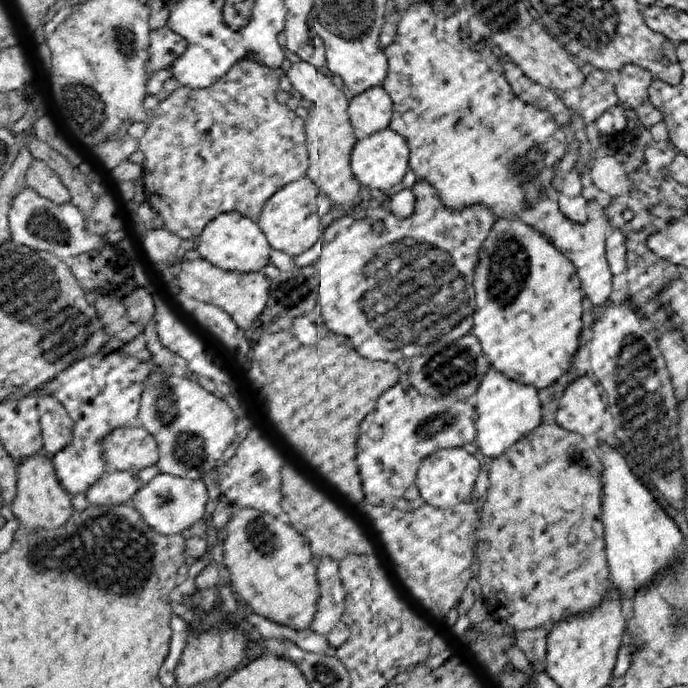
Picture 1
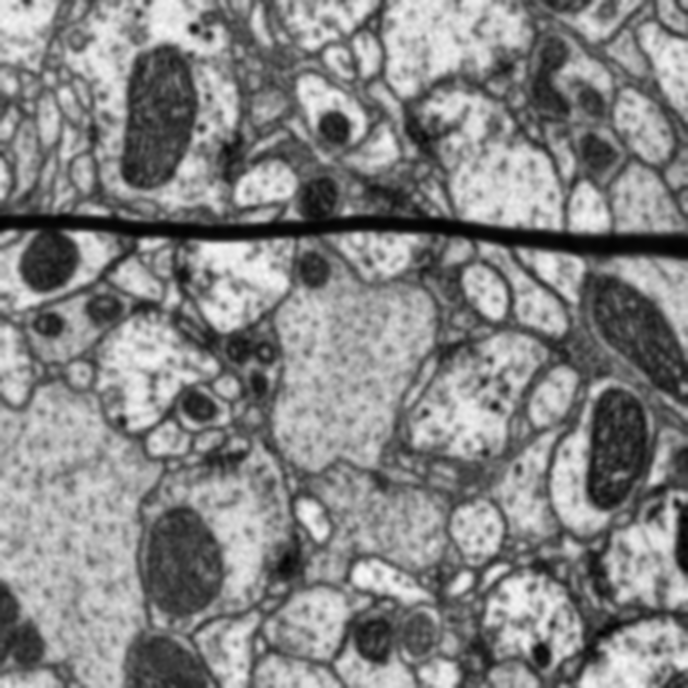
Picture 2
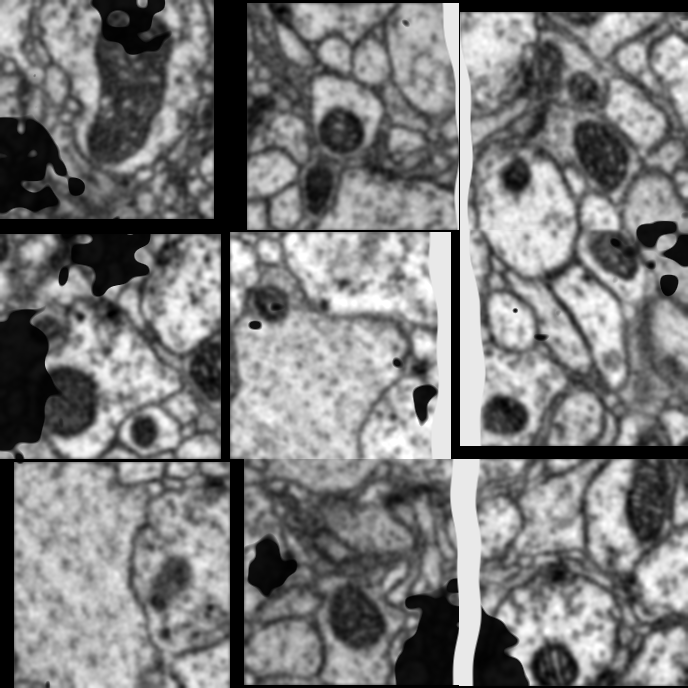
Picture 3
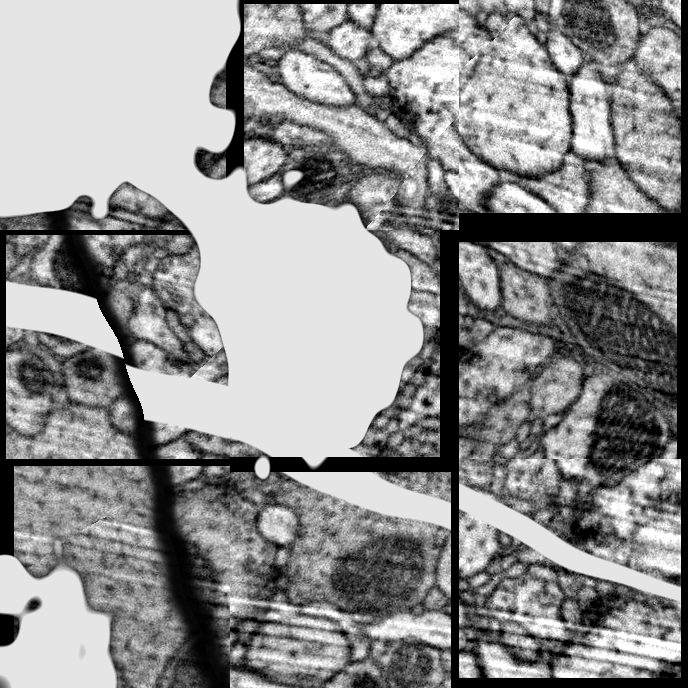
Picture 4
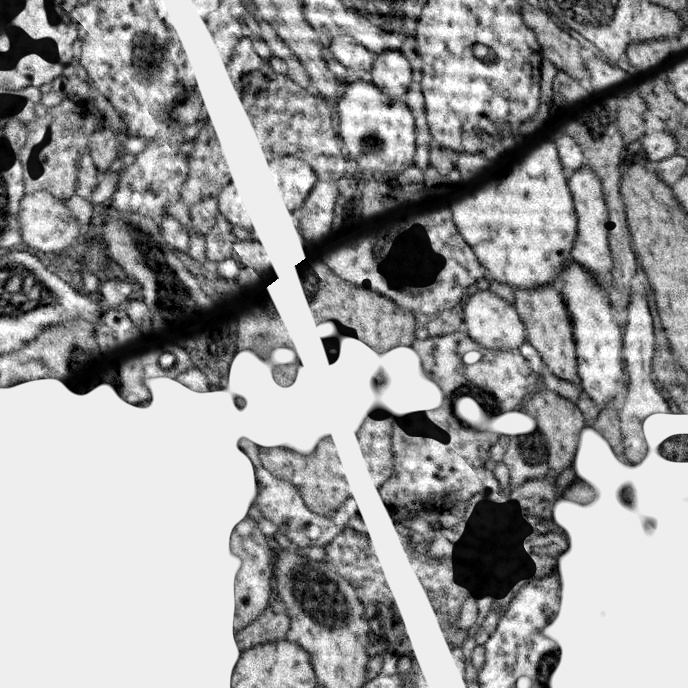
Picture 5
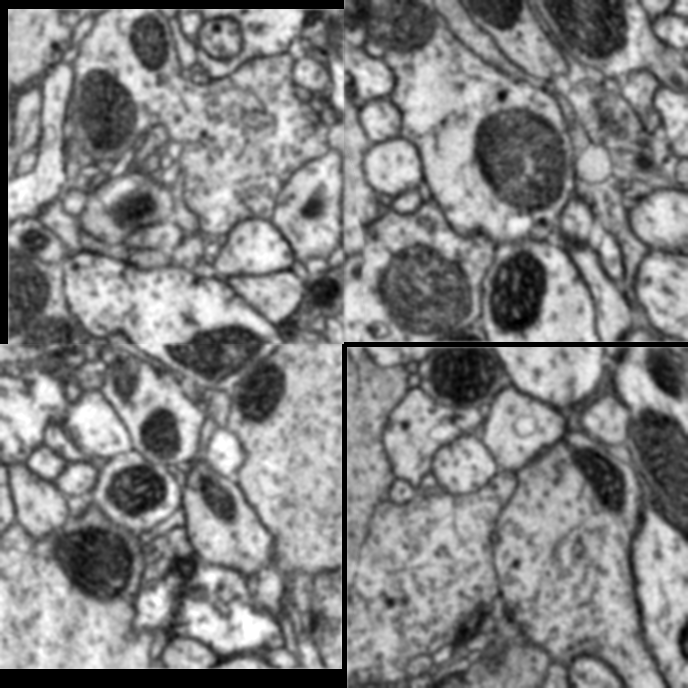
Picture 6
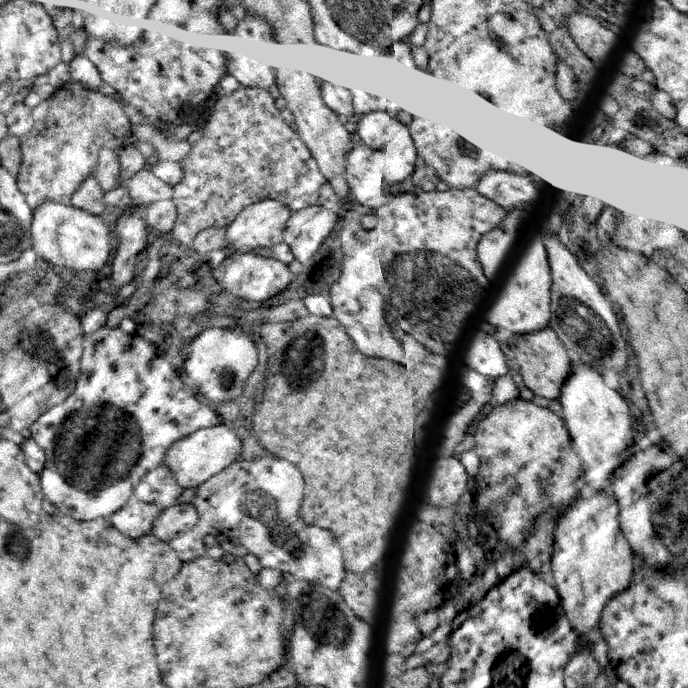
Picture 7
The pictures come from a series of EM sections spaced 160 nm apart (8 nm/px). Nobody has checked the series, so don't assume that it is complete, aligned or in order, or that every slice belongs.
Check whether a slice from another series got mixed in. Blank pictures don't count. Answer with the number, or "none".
none

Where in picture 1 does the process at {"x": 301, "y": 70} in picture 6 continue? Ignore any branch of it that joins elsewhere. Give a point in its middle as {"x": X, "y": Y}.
{"x": 306, "y": 79}

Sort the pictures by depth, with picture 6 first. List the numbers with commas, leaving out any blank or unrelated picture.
6, 1, 7, 5, 3, 2, 4

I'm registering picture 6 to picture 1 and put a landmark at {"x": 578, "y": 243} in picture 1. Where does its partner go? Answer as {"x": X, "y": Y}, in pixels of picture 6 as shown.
{"x": 584, "y": 240}

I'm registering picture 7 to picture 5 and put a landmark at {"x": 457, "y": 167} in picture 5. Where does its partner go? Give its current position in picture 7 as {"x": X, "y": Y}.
{"x": 450, "y": 167}

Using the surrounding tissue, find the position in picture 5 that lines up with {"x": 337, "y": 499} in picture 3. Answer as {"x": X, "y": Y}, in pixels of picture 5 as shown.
{"x": 332, "y": 503}

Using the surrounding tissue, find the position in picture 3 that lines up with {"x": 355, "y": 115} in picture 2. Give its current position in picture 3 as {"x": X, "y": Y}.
{"x": 357, "y": 100}

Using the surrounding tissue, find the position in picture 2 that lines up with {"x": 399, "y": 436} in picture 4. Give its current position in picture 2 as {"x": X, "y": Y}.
{"x": 416, "y": 446}

